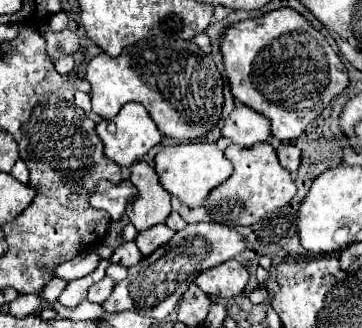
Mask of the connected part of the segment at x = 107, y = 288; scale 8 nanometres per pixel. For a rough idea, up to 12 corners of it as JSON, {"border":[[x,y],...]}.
{"border":[[102,277],[88,289],[88,301],[104,303],[114,281]]}

